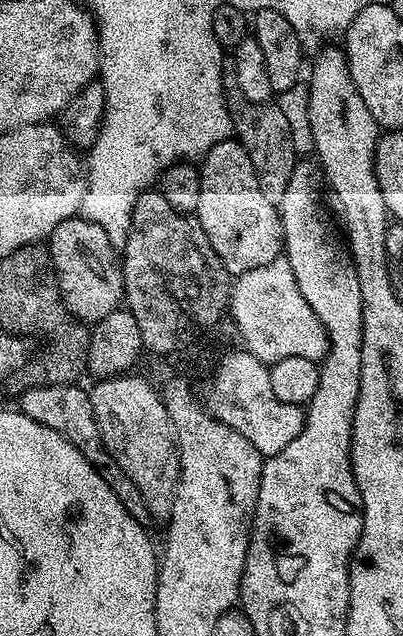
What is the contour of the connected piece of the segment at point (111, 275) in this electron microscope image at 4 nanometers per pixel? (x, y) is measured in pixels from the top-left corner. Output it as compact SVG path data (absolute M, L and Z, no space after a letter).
M80 215L63 219L63 223L49 233L47 248L63 303L76 320L96 323L119 308L125 295L121 261L118 250L99 223L91 223Z

